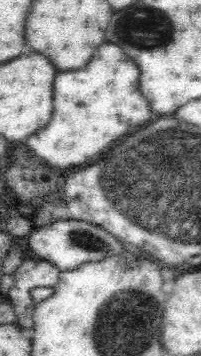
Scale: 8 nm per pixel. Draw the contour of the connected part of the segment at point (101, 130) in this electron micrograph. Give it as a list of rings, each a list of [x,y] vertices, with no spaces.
[[[105,42],[97,48],[99,52],[91,62],[81,70],[58,72],[55,75],[53,86],[53,115],[46,128],[28,136],[24,141],[25,146],[33,152],[36,158],[41,158],[45,164],[53,168],[80,168],[87,164],[93,164],[95,158],[105,150],[105,146],[111,146],[113,140],[131,134],[137,126],[143,126],[151,120],[153,112],[147,104],[147,99],[140,92],[139,66],[127,58],[127,54],[111,42]]]

